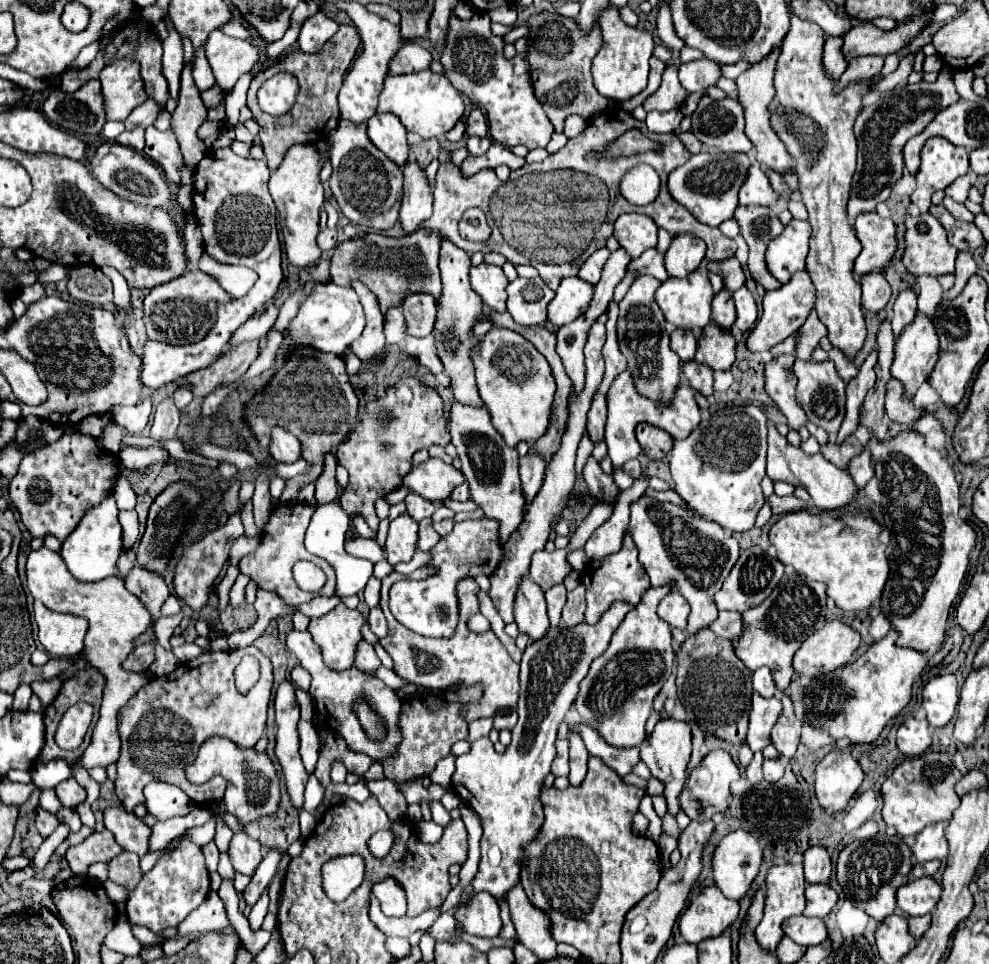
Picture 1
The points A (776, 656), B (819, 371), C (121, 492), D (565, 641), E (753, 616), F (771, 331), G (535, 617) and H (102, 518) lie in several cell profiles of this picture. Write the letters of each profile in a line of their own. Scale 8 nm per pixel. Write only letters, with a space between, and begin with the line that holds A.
A E
B
C
D
F
G
H

